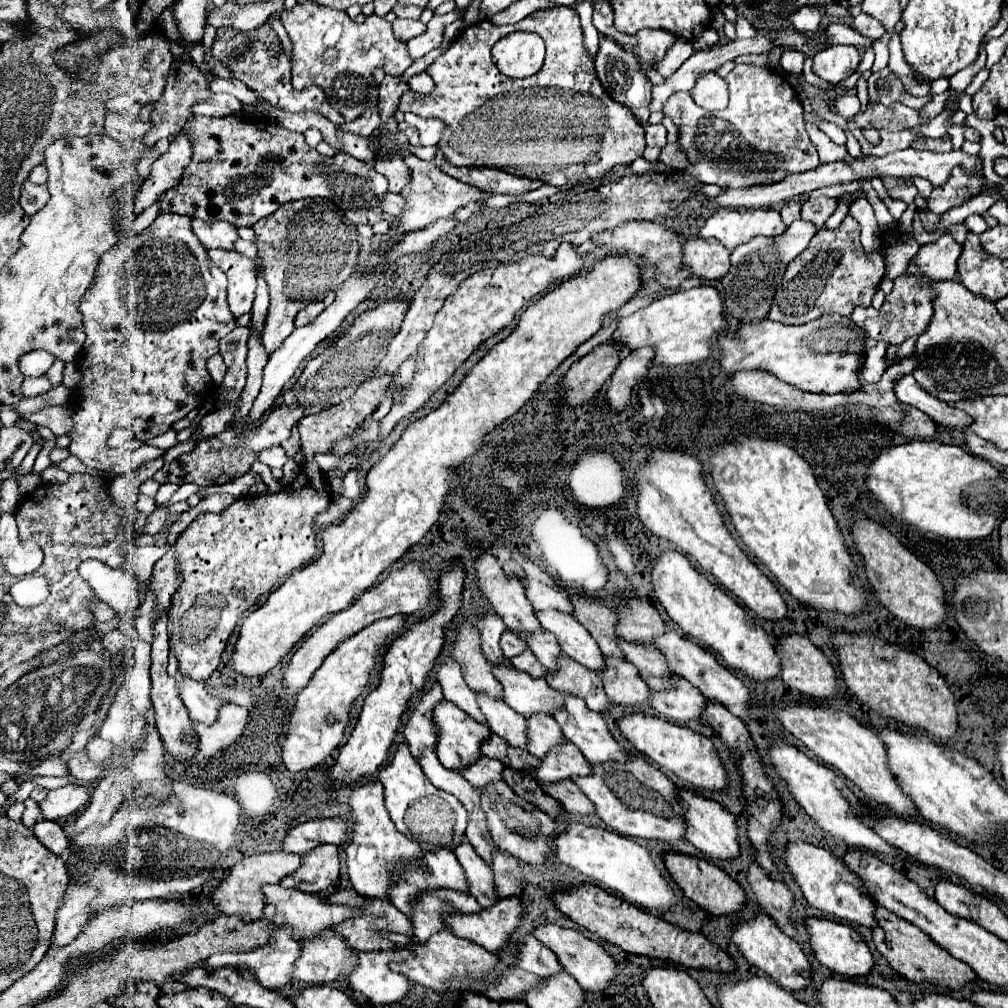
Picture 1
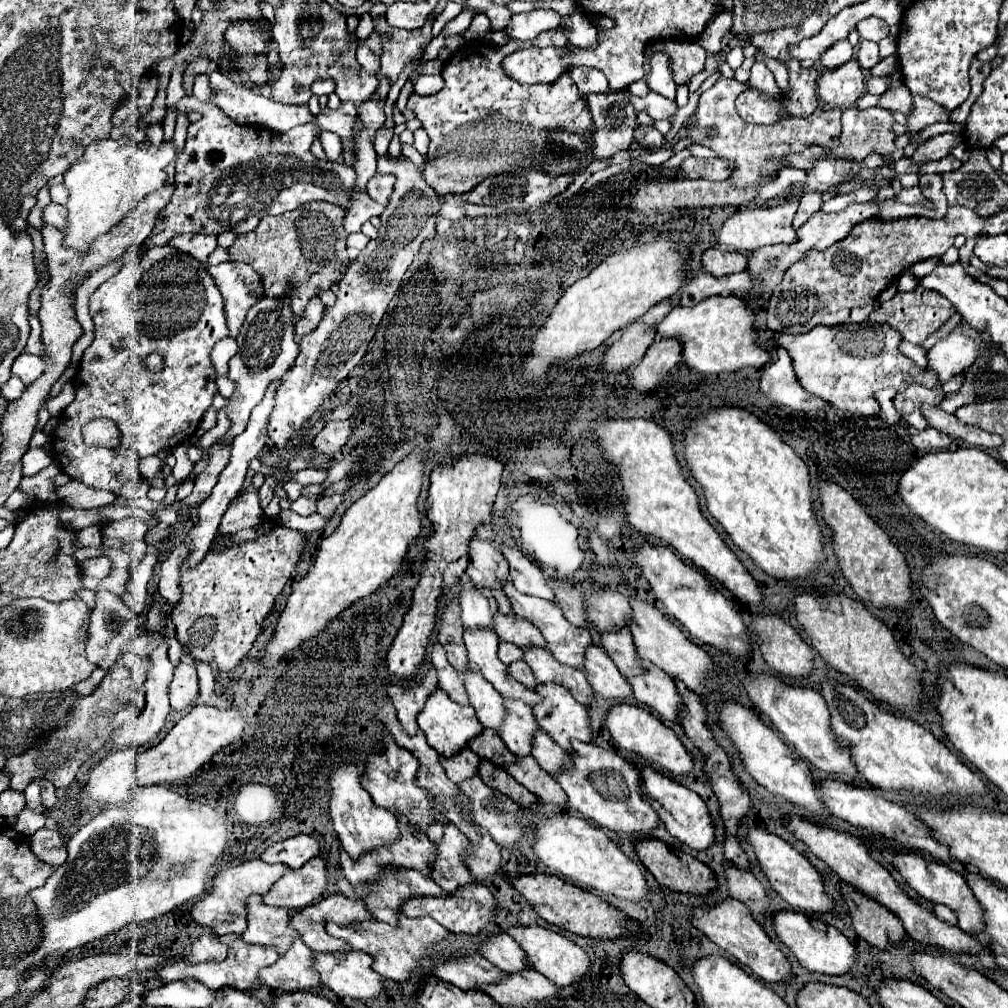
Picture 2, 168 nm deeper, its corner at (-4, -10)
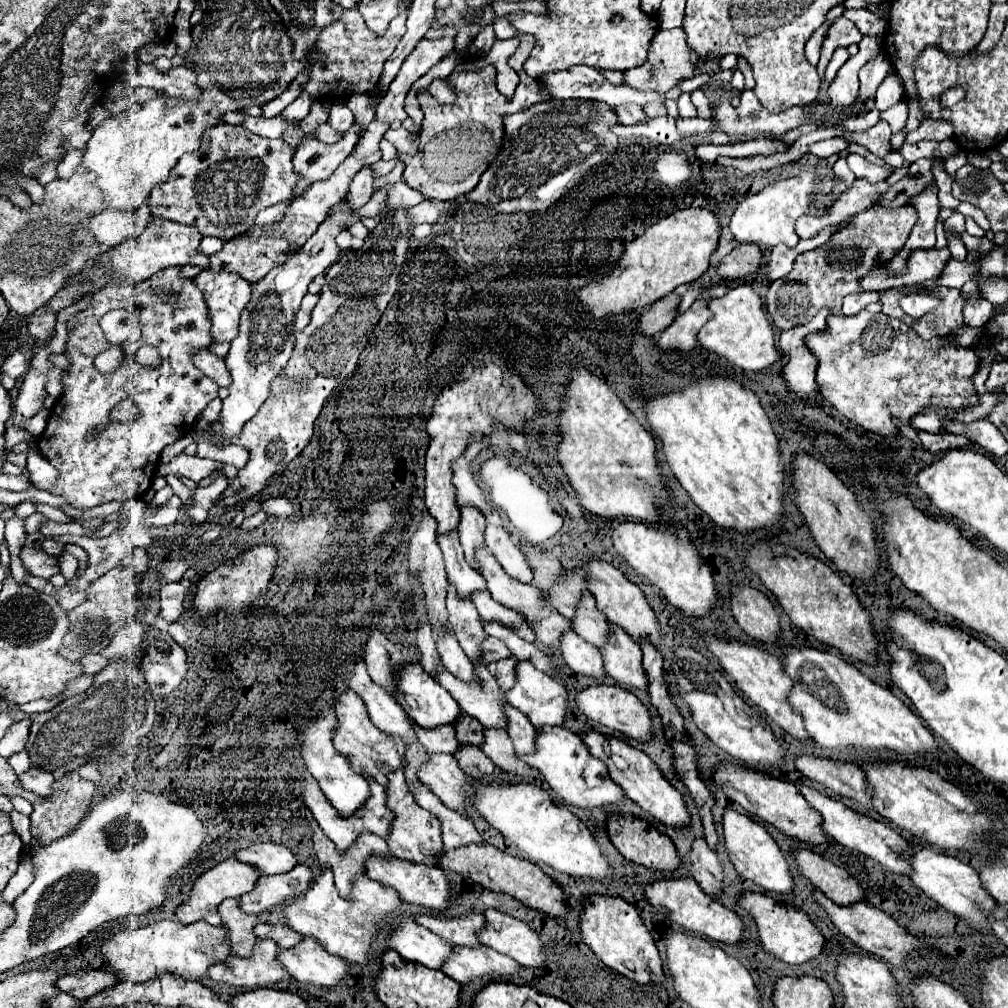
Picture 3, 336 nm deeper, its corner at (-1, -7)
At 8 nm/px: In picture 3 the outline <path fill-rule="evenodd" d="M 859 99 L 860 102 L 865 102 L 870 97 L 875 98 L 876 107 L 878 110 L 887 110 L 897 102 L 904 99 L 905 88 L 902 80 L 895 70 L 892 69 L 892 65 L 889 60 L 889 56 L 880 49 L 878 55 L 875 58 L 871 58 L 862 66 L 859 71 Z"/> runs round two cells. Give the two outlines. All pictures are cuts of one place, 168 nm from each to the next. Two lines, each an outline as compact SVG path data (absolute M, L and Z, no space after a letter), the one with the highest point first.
M880 49L875 58L871 58L862 66L859 71L859 99L860 102L865 102L870 97L875 97L877 89L882 81L886 79L892 65L889 56Z
M891 69L886 79L882 81L875 95L875 103L878 110L887 110L897 102L904 99L905 88L902 80L895 70Z

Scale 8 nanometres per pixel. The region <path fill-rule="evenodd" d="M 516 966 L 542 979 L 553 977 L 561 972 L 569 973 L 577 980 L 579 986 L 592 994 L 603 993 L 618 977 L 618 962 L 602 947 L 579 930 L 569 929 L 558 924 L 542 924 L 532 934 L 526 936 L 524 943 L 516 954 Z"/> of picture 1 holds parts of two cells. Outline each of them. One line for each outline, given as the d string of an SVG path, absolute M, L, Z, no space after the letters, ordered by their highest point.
M542 924L532 931L532 935L548 947L552 953L555 953L564 972L572 975L586 992L603 993L611 985L611 982L618 977L618 962L614 956L609 954L600 942L585 937L579 930L564 929L558 924Z
M532 934L524 939L523 945L518 949L516 959L516 966L542 979L564 972L555 953L552 953Z

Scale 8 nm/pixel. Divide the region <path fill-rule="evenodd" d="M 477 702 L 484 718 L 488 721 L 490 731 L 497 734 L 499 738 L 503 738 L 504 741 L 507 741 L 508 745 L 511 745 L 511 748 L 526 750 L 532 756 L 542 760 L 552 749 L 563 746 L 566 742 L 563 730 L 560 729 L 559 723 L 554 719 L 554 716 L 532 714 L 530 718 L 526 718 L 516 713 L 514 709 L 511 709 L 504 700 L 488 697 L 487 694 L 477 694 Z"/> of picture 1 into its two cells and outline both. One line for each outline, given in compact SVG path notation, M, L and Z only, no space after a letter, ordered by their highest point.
M477 694L477 702L490 731L507 741L511 748L527 750L528 718L516 713L504 700Z
M532 714L528 718L527 752L542 760L552 749L563 746L566 737L554 716L547 714Z

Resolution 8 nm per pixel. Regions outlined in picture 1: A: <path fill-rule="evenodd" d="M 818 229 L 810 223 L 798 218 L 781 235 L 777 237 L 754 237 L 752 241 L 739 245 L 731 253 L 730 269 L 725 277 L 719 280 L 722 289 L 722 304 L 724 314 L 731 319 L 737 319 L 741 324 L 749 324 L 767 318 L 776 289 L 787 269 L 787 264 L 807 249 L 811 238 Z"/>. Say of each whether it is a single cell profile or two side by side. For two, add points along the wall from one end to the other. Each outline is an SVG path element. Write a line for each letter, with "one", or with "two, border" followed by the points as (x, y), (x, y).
A: one

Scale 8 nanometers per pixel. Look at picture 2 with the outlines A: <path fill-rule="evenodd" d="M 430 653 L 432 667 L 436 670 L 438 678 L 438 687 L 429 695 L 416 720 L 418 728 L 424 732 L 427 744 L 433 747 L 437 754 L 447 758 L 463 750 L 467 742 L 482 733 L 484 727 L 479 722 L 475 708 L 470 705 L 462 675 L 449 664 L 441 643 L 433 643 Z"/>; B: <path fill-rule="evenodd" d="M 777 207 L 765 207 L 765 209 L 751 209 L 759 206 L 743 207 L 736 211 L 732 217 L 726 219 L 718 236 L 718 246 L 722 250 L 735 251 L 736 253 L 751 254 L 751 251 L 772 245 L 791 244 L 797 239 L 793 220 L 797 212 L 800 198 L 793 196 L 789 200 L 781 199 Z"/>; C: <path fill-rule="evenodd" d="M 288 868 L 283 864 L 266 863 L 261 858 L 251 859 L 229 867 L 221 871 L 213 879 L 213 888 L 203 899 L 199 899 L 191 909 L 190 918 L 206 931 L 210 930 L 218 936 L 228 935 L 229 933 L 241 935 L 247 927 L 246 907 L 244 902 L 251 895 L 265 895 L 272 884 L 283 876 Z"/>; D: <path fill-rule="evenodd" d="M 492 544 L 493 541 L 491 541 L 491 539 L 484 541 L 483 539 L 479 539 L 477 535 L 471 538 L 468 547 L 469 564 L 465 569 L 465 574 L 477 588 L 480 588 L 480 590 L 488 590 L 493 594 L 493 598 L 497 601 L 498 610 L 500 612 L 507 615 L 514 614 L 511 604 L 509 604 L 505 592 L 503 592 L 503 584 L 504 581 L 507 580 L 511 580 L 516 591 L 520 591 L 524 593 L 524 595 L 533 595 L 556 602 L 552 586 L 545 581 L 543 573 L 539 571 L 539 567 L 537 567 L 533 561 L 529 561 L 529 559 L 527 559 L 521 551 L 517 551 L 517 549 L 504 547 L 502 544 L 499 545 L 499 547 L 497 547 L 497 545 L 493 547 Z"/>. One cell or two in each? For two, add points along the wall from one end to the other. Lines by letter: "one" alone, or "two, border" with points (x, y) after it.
A: two, border (438, 685), (451, 699), (461, 704), (469, 704)
B: one
C: one
D: two, border (498, 547), (497, 549), (506, 560), (510, 579)

